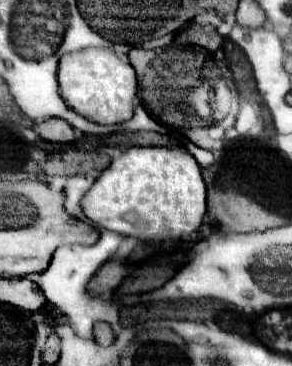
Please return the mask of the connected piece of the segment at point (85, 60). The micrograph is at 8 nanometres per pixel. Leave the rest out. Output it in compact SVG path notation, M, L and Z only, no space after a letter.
M84 48L64 54L58 64L58 84L60 96L66 104L80 116L98 124L124 122L134 112L132 102L138 88L134 68L126 60L118 58L110 48Z

